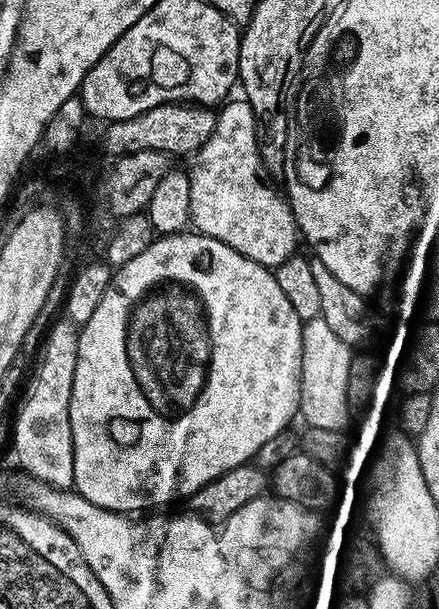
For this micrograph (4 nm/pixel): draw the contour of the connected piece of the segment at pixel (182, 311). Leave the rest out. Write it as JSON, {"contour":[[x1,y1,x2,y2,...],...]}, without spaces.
{"contour":[[195,230,157,235,152,243,146,246,146,250,142,250,142,254,130,258,130,262,119,265,115,269,112,283,108,285,106,294,102,294,102,302,98,302,98,310,94,310,94,314,90,314,90,322,83,324,78,335,80,337,78,342,78,366,74,370,74,390,70,398,70,430,74,438,74,488,82,498,94,502,94,506,105,508,111,512,140,514,143,513,140,512,143,508,156,508,159,504,168,504,171,500,182,499,183,496,184,499,192,497,198,490,202,490,202,486,206,486,211,480,217,480,222,474,226,474,226,470,234,470,234,466,249,463,264,443,270,442,270,438,274,438,274,434,285,431,291,425,288,423,291,422,292,415,294,417,297,415,300,407,303,323,298,318,298,314,294,314,294,306,290,306,286,294,282,294,282,286,278,286,275,271,271,268,263,268,258,262,246,258,238,250,228,246,226,242,222,242,218,238,203,236]]}

